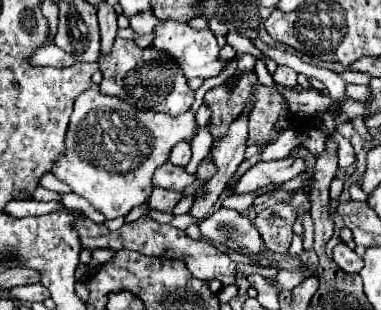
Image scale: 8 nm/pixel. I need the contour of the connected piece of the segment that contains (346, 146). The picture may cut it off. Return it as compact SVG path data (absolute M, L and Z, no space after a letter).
M332 132L330 134L332 138L334 138L334 144L336 144L336 148L338 148L338 164L340 164L340 168L348 168L348 166L352 166L354 162L356 162L356 154L354 154L354 148L352 148L352 144L350 144L350 140L348 138L344 138L340 132Z

